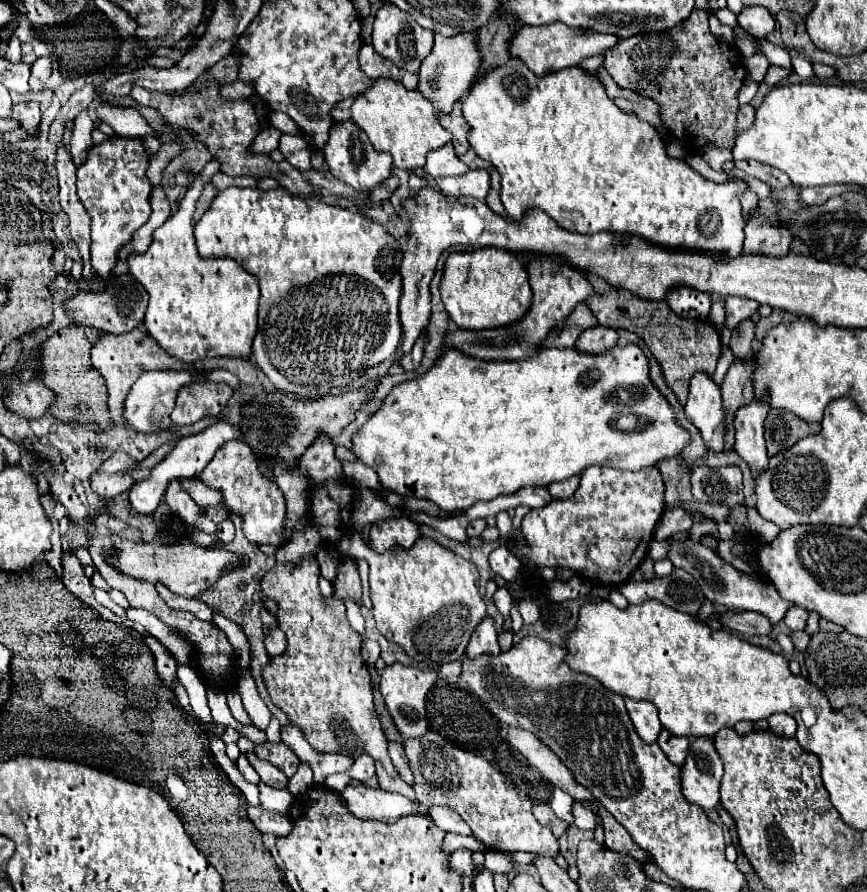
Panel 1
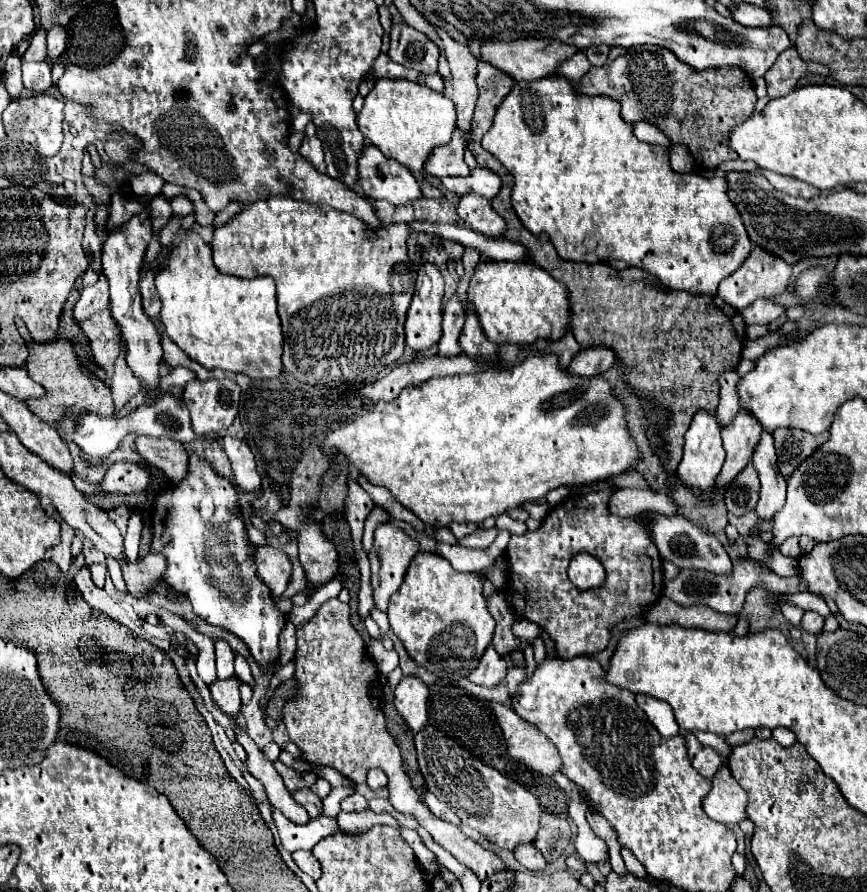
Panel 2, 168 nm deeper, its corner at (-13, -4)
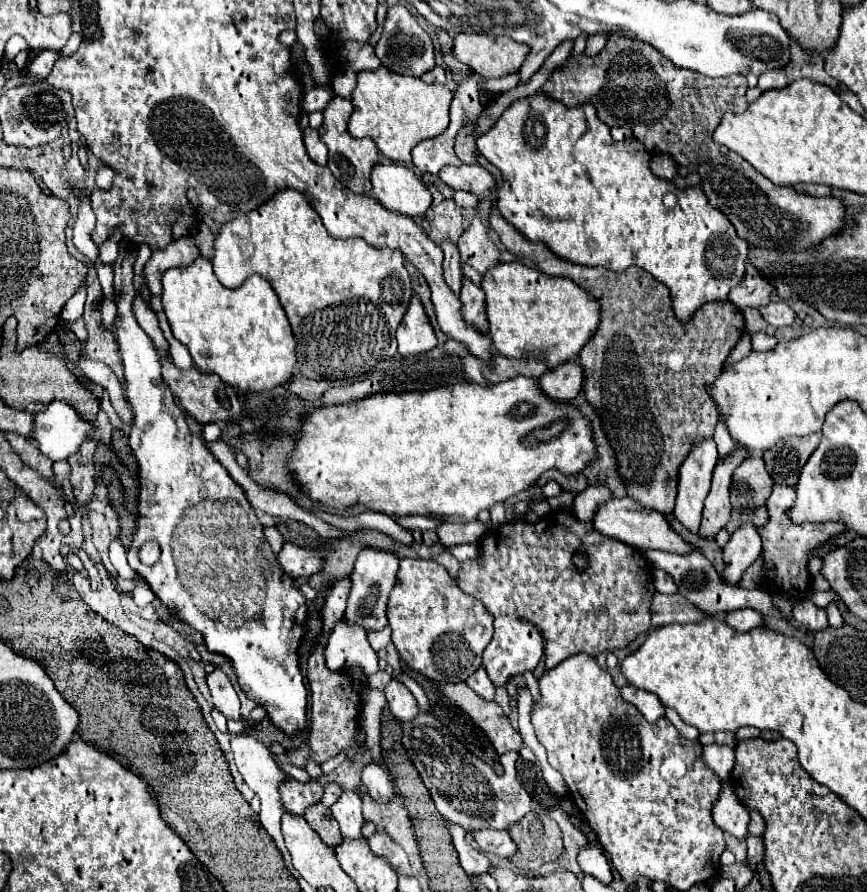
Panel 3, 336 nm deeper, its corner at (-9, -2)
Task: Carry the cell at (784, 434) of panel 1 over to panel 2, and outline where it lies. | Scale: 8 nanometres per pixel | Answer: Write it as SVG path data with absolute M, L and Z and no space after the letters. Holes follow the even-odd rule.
M778 428L774 432L774 448L778 454L778 470L784 478L790 474L818 448L828 440L828 432L824 434L808 434L794 428Z

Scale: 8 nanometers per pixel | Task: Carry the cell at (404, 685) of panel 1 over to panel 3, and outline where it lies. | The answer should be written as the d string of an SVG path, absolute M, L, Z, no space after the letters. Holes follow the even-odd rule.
M392 680L386 688L386 700L388 700L388 706L392 710L392 714L402 720L402 722L410 722L412 718L416 718L420 706L414 698L414 694L398 680Z

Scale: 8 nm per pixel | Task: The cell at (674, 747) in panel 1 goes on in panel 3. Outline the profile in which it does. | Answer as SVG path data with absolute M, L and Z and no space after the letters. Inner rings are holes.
M702 746L702 762L722 780L730 778L730 770L734 764L734 748L728 746Z

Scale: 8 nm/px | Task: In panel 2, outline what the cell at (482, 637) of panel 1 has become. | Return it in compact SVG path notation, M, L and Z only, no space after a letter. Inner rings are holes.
M488 646L484 656L480 658L478 668L468 676L470 682L488 688L498 686L504 678L506 678L506 662L502 656L498 656L498 652L494 652L492 646Z

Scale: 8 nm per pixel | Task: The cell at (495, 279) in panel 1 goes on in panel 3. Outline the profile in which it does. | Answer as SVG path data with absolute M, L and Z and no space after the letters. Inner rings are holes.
M520 262L496 264L492 272L486 272L482 276L480 288L486 294L486 316L490 322L490 338L494 342L494 348L506 358L536 356L538 360L548 360L548 368L554 368L560 362L578 356L582 346L594 334L600 320L600 310L596 300L580 286L576 286L570 278L552 278Z

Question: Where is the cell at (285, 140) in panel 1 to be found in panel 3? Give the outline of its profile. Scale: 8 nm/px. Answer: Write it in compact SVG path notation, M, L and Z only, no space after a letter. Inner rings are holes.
M306 128L304 130L304 144L306 144L306 150L308 150L308 156L320 164L320 166L326 166L326 160L328 160L328 150L324 146L324 142L320 140L318 132L312 130L312 128Z

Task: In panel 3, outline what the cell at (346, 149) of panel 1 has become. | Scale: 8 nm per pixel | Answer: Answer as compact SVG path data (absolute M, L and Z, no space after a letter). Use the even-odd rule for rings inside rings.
M376 164L370 172L372 196L386 206L404 216L424 216L432 204L430 190L420 182L420 178L402 164Z

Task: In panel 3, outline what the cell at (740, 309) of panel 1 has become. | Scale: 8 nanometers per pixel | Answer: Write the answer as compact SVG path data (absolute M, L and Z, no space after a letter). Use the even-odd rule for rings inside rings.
M778 300L778 302L770 302L766 306L760 306L758 312L762 314L762 318L772 324L774 328L780 328L780 326L788 326L794 322L794 310L784 302L784 300Z

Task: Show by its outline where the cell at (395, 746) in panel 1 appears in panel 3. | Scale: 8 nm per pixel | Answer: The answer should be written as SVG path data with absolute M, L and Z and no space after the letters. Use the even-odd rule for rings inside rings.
M448 822L448 830L450 830L450 836L452 836L452 840L454 840L454 848L456 848L458 856L460 856L462 868L464 868L470 876L474 876L474 874L484 874L484 872L492 866L490 860L488 860L488 856L466 842L466 832L464 832L460 826Z

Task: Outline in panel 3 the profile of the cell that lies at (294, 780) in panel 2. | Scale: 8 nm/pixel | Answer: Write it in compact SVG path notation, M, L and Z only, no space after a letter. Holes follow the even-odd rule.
M288 776L288 782L284 782L284 790L280 790L282 804L292 814L304 814L304 810L312 804L316 804L322 798L322 784L312 782L298 782L296 778Z

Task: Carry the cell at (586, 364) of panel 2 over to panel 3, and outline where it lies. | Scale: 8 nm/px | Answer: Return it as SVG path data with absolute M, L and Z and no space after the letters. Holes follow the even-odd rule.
M568 360L540 378L540 388L560 402L570 402L584 386L584 370L578 360Z

